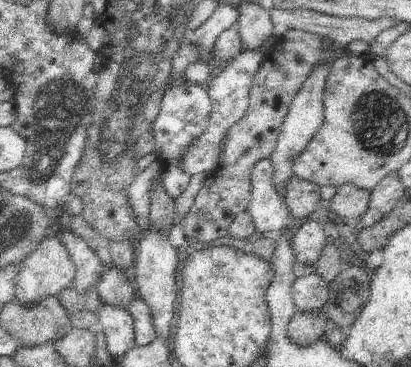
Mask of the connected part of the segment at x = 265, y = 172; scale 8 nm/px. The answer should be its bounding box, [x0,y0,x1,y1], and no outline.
[247,158,292,235]

